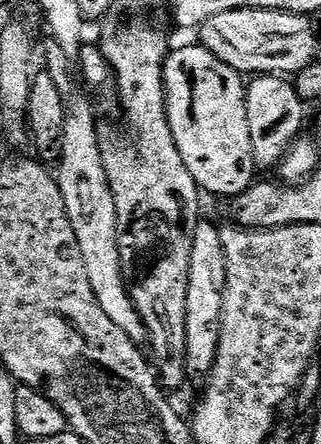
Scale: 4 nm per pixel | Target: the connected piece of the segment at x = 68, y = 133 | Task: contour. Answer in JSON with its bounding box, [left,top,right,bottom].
[56,95,147,342]

